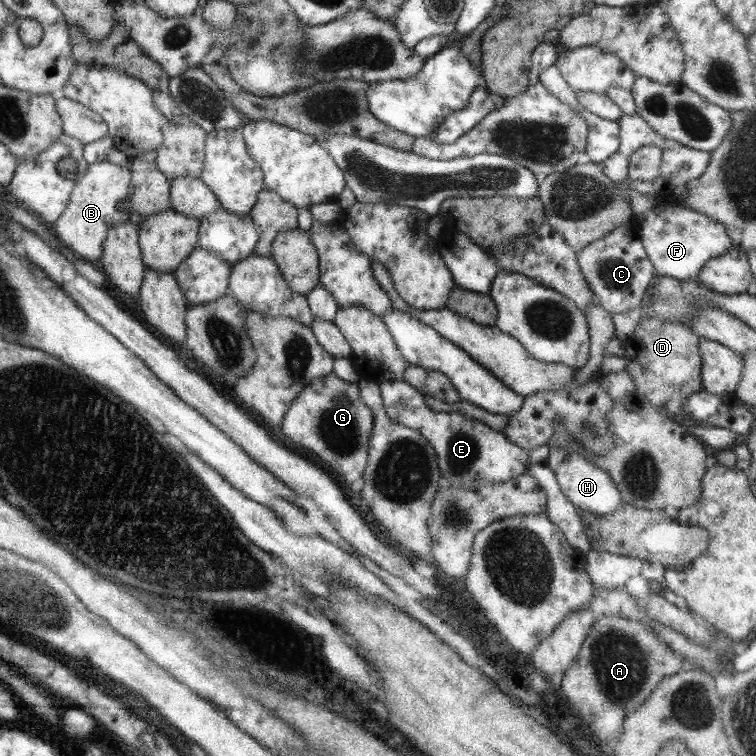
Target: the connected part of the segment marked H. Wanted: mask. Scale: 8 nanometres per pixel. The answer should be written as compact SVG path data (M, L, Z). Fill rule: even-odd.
M550 447L546 464L554 471L566 498L579 510L604 515L616 512L624 505L623 498L612 477L602 468L588 462L584 456L578 455L578 452L566 448Z

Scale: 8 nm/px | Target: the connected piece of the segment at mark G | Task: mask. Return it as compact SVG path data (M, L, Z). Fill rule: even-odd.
M334 372L324 378L314 378L292 401L285 414L282 434L298 452L316 454L318 464L336 470L338 482L352 484L363 478L368 462L368 447L371 442L374 417L359 395L357 383L340 379Z

